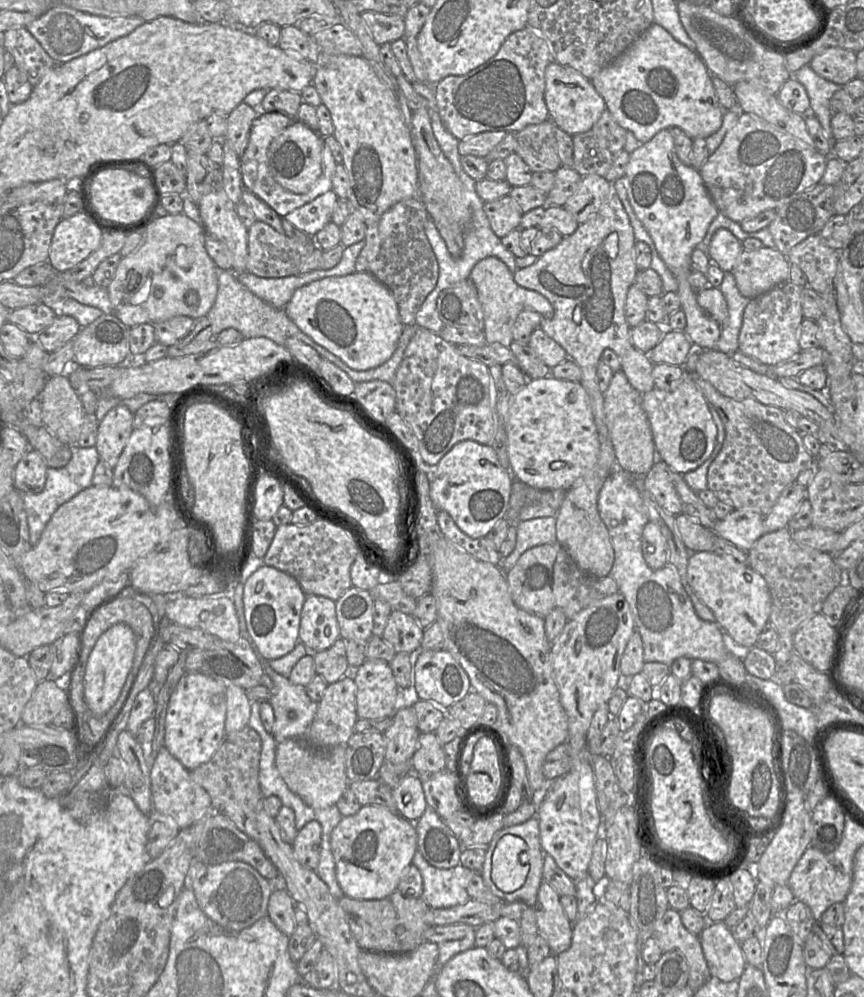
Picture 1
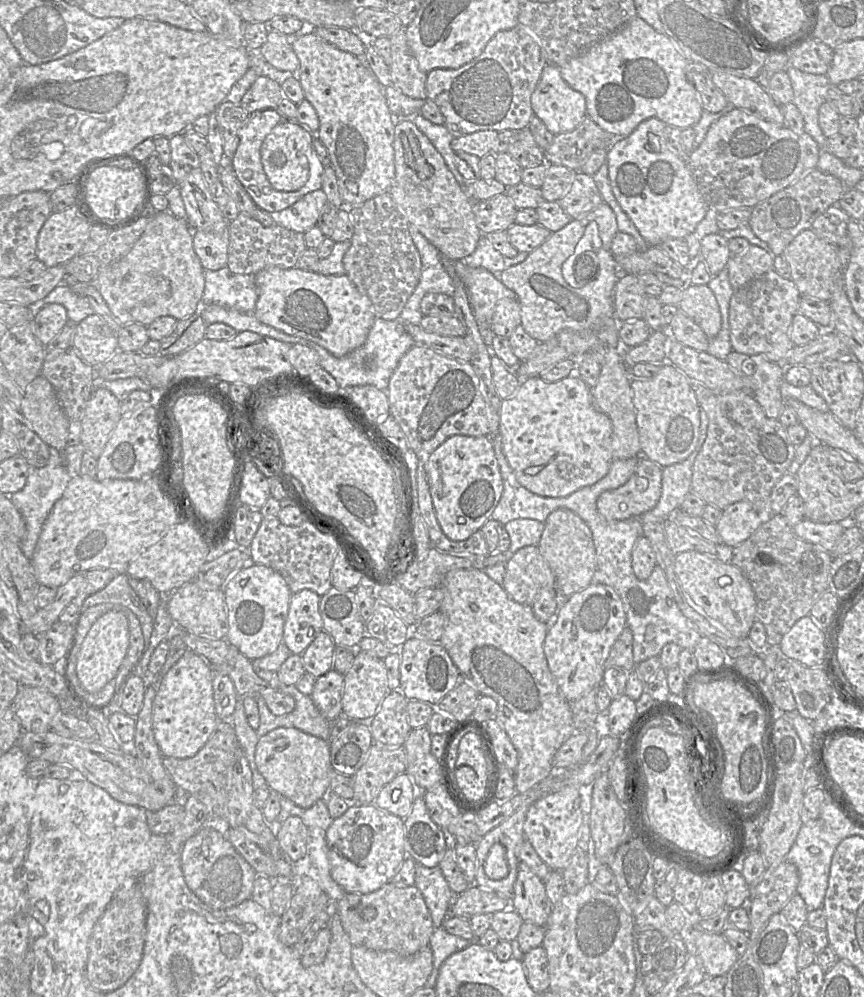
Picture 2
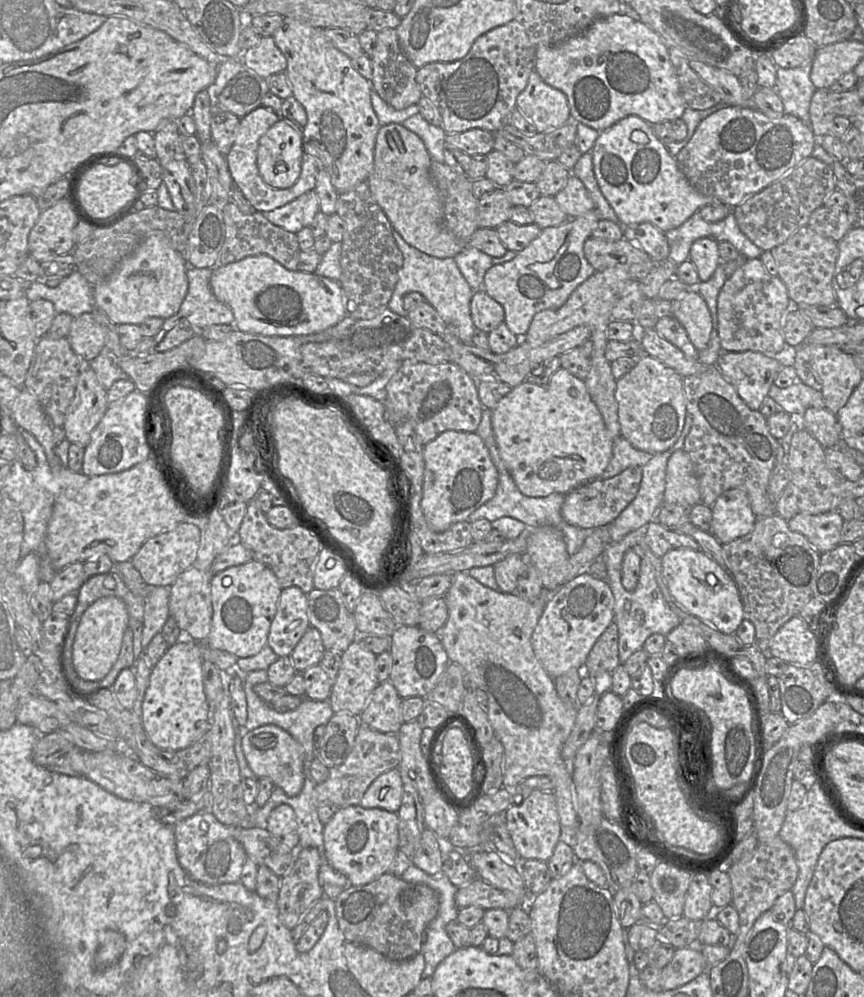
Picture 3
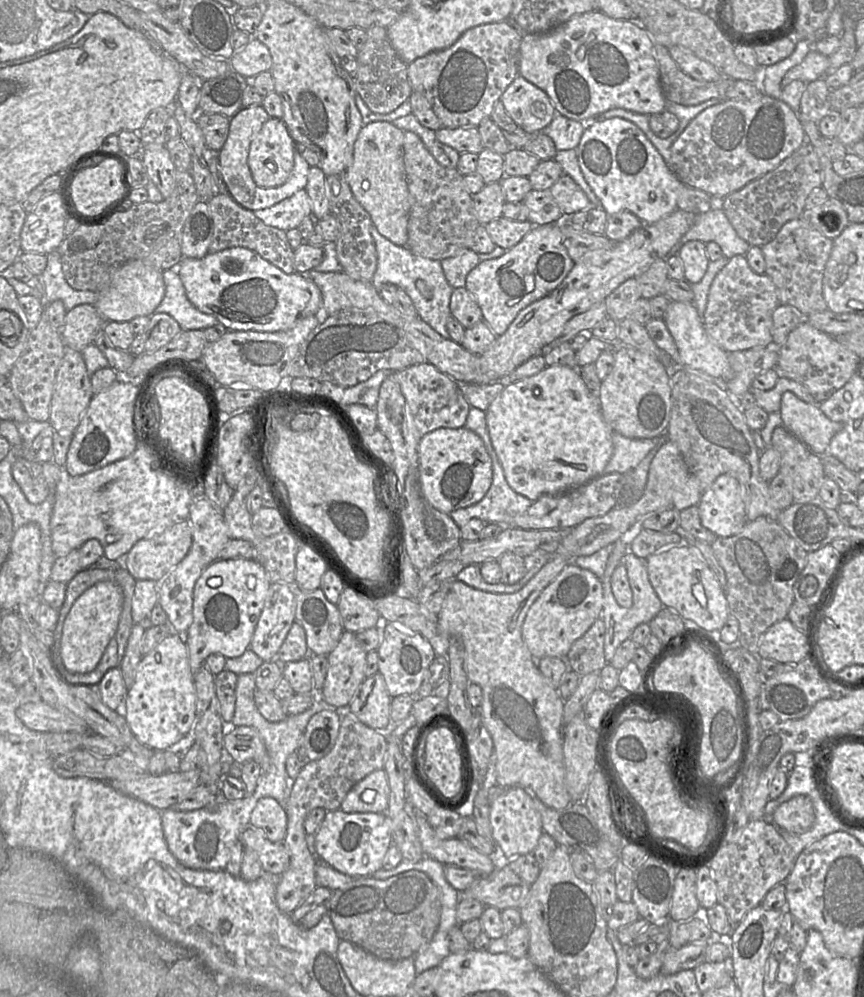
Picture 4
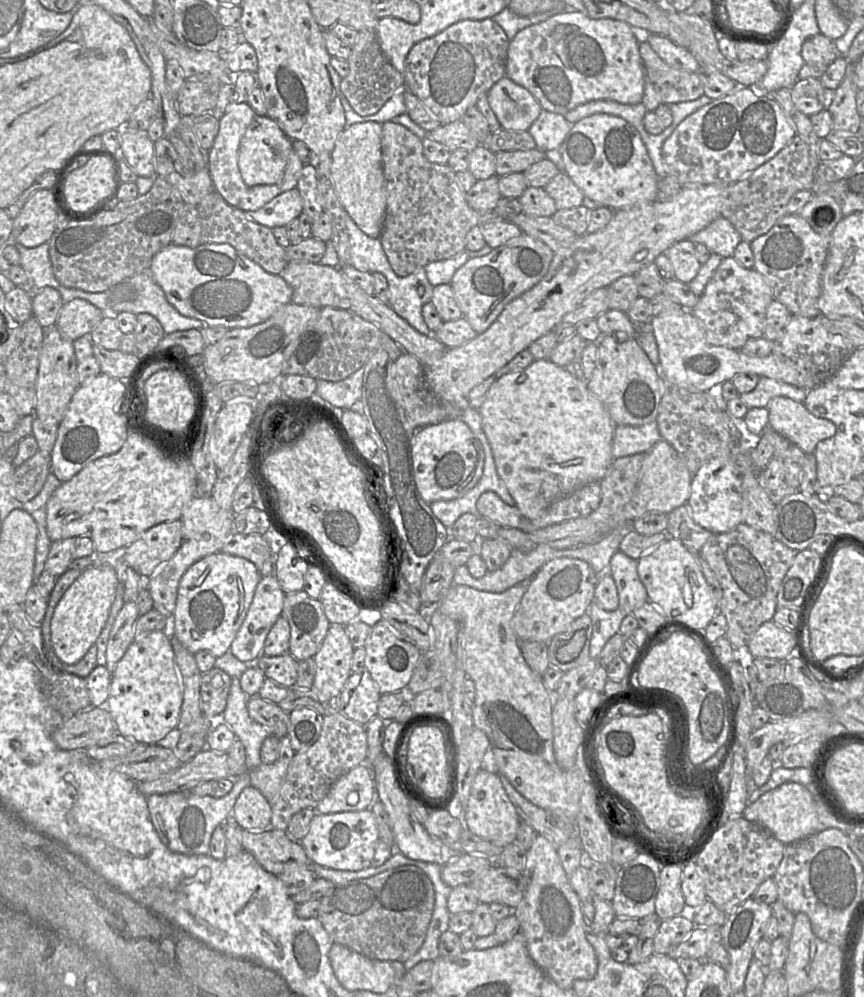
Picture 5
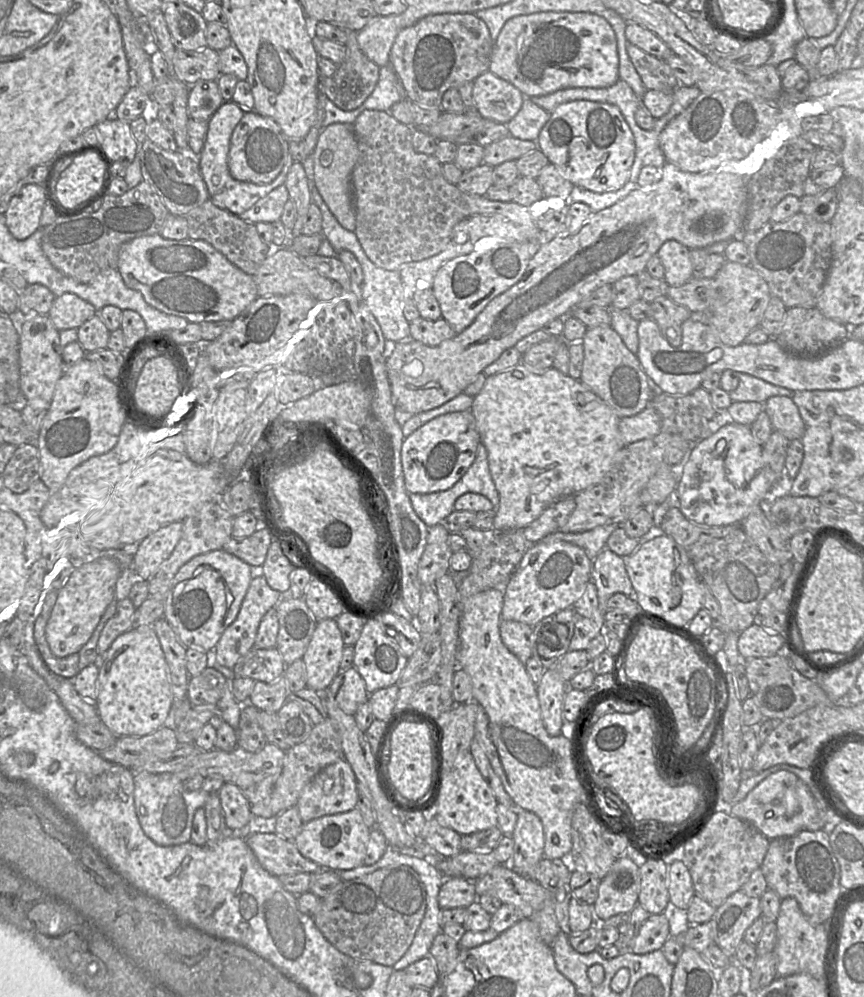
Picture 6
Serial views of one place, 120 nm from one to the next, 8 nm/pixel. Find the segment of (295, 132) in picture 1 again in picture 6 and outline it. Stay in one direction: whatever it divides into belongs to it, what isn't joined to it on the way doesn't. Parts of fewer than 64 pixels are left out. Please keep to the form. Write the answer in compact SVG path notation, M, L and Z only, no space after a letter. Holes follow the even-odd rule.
M254 111L244 113L230 139L228 167L234 179L254 184L269 184L281 172L288 156L289 140L274 119Z

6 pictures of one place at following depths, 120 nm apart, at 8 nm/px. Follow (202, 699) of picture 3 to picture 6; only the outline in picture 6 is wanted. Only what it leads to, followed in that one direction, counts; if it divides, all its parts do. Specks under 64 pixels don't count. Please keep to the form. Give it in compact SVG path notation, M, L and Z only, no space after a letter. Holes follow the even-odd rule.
M152 626L130 628L102 656L94 701L100 720L117 737L145 736L164 727L172 704L168 667L155 631Z

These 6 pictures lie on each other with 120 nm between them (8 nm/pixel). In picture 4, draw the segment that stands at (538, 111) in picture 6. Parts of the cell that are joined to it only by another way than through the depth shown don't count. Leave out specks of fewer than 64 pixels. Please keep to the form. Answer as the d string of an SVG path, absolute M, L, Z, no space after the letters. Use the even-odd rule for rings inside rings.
M556 114L542 132L553 140L557 151L575 150L585 129L586 124Z

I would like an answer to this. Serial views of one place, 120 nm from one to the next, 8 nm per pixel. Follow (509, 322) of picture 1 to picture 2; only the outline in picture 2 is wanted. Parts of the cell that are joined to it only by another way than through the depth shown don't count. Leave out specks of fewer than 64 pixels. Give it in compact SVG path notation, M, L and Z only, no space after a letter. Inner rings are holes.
M457 260L455 272L468 290L474 319L485 344L490 347L496 336L492 331L492 318L497 302L502 299L517 300L517 295L484 268L472 268Z

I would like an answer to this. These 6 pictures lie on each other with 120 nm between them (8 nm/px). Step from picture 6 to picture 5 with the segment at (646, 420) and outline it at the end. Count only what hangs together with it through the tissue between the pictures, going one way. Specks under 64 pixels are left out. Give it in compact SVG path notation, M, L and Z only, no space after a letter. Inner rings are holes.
M656 421L641 425L616 425L612 440L612 457L617 459L648 452L662 439Z

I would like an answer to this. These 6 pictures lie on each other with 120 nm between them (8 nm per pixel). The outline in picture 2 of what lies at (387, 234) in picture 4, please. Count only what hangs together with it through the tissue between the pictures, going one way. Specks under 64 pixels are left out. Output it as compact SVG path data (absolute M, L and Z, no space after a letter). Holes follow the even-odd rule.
M410 120L400 121L396 124L393 148L395 152L395 177L388 193L395 203L403 209L410 225L414 226L436 247L441 257L460 260L473 253L482 234L476 225L474 204L471 203L453 173L448 169L441 154Z

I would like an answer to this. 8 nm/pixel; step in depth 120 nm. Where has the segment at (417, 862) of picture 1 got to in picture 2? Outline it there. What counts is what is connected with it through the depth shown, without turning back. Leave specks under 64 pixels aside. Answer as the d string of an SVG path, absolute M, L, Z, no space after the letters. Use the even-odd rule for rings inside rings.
M416 863L415 886L431 912L434 929L442 926L444 919L451 914L449 909L459 894L452 891L439 866L429 868Z

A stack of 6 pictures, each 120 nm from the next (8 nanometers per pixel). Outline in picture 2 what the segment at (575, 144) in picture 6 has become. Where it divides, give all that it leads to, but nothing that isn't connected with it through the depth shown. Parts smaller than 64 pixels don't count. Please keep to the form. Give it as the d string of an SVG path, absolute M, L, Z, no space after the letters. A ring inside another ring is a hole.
M658 118L642 121L630 135L612 144L606 161L616 200L650 246L658 246L668 239L685 239L710 207L686 161L672 151L665 136L666 126Z

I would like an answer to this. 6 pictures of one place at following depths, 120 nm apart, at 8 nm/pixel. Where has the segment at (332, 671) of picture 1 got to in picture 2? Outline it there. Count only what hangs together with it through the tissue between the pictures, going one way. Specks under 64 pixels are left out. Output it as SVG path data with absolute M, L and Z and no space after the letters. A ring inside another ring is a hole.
M320 632L301 654L306 673L318 678L332 669L335 643L331 636Z

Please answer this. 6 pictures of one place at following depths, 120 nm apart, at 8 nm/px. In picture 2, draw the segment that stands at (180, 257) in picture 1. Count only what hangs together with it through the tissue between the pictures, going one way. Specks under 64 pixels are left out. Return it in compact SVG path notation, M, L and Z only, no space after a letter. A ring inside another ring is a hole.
M169 211L158 212L131 250L120 260L101 268L92 284L101 293L113 315L122 325L150 325L162 316L183 320L195 314L202 306L205 288L205 269L193 248L193 230L187 220L175 217Z

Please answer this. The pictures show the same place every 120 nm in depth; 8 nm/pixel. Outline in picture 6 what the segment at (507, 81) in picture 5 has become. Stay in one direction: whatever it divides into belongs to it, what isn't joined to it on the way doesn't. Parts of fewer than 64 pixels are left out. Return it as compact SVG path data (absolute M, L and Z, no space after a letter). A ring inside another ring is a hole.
M490 71L472 82L472 96L482 118L504 125L516 116L525 99L518 88Z

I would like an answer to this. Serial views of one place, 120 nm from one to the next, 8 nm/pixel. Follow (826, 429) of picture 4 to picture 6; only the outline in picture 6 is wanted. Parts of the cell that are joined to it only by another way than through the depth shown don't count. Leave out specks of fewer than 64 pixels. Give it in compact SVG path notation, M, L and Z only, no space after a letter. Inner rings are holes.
M770 397L764 403L764 411L769 416L774 431L781 433L790 441L801 439L805 423L791 397Z

